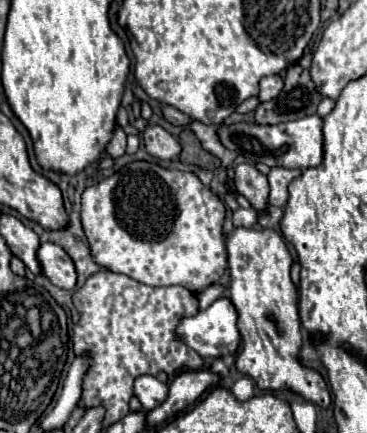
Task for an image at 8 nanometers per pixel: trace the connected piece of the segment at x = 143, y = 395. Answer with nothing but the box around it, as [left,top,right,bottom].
[134,376,168,410]

